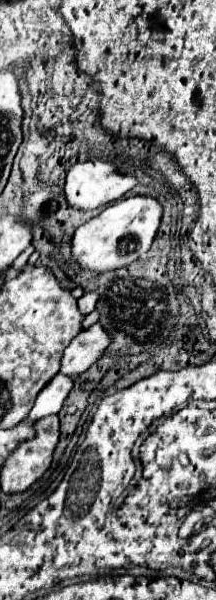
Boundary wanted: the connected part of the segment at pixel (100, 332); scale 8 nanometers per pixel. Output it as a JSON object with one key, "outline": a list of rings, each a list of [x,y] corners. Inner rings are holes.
{"outline":[[[93,324],[91,328],[79,332],[73,342],[63,350],[61,358],[61,374],[77,376],[85,372],[93,362],[97,362],[109,344],[109,334],[101,328],[101,324]]]}

